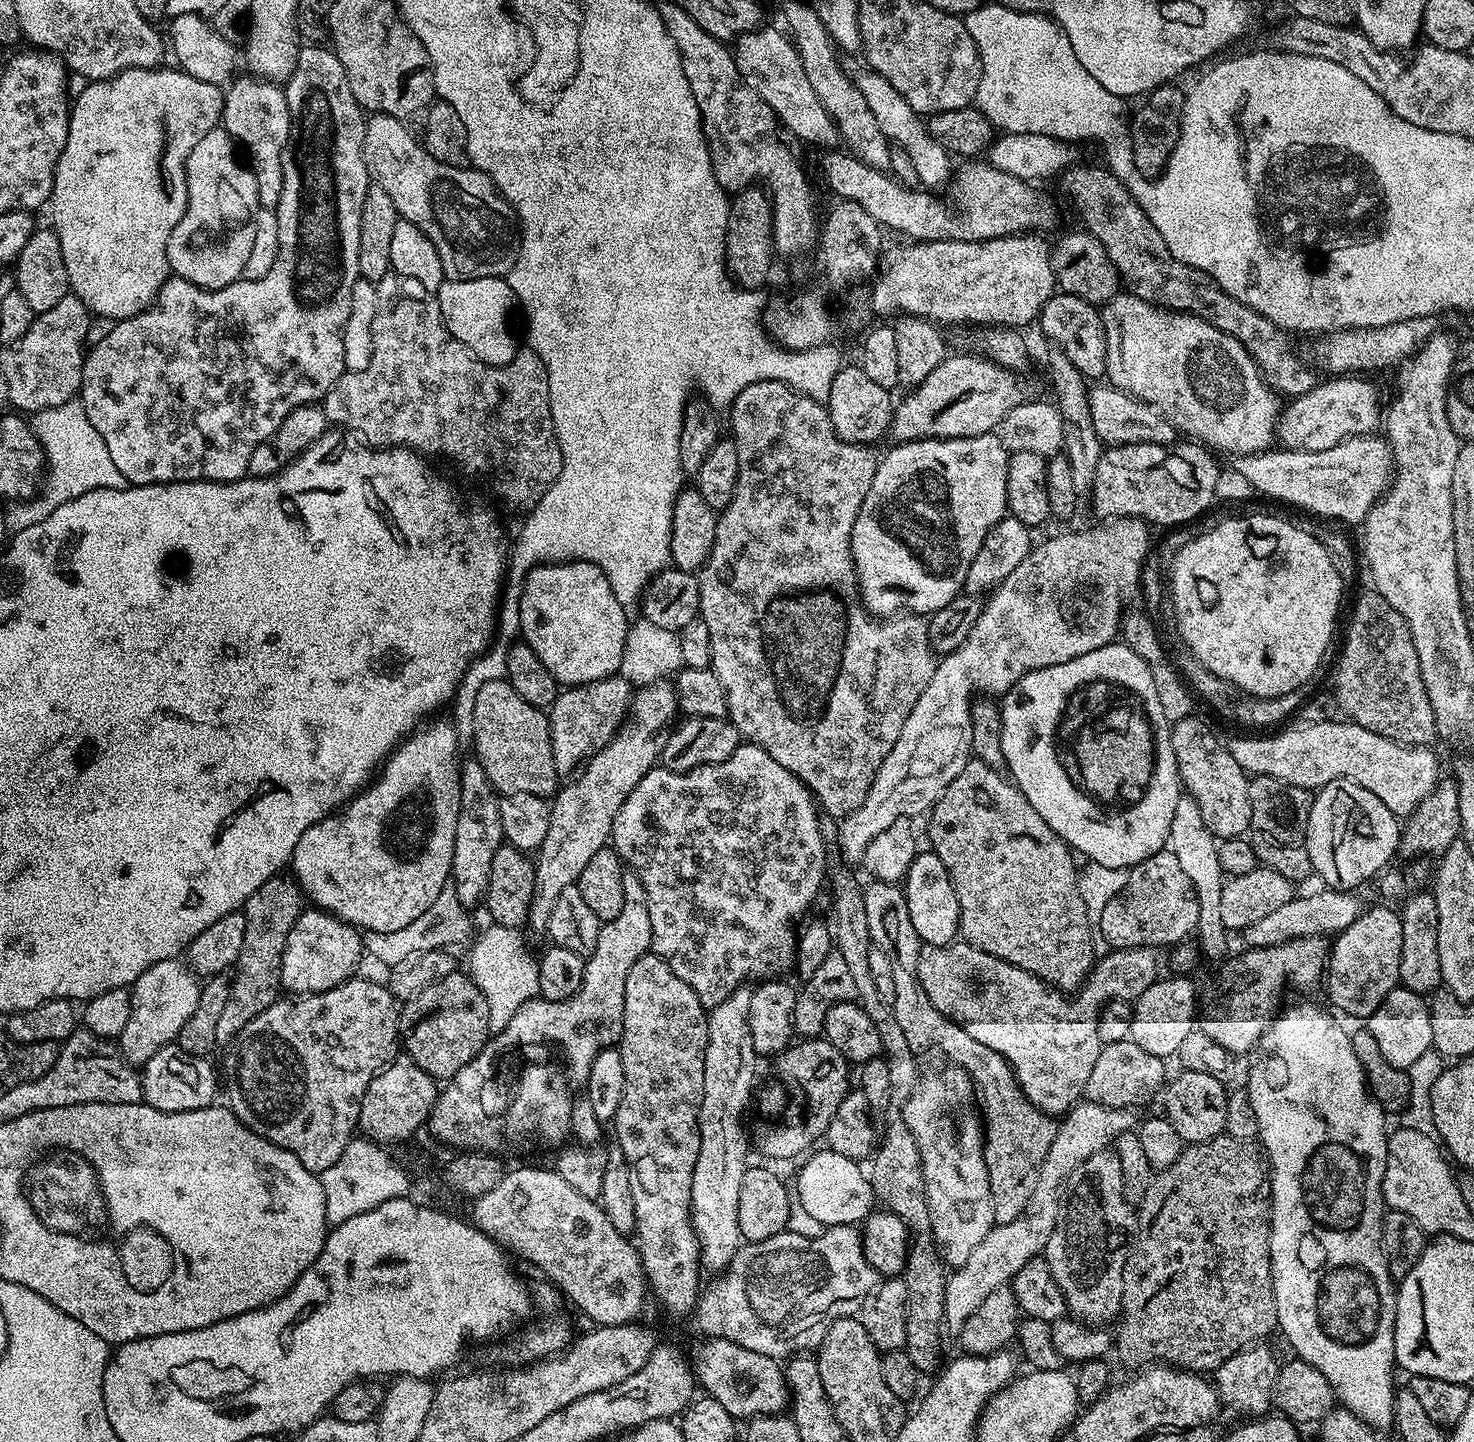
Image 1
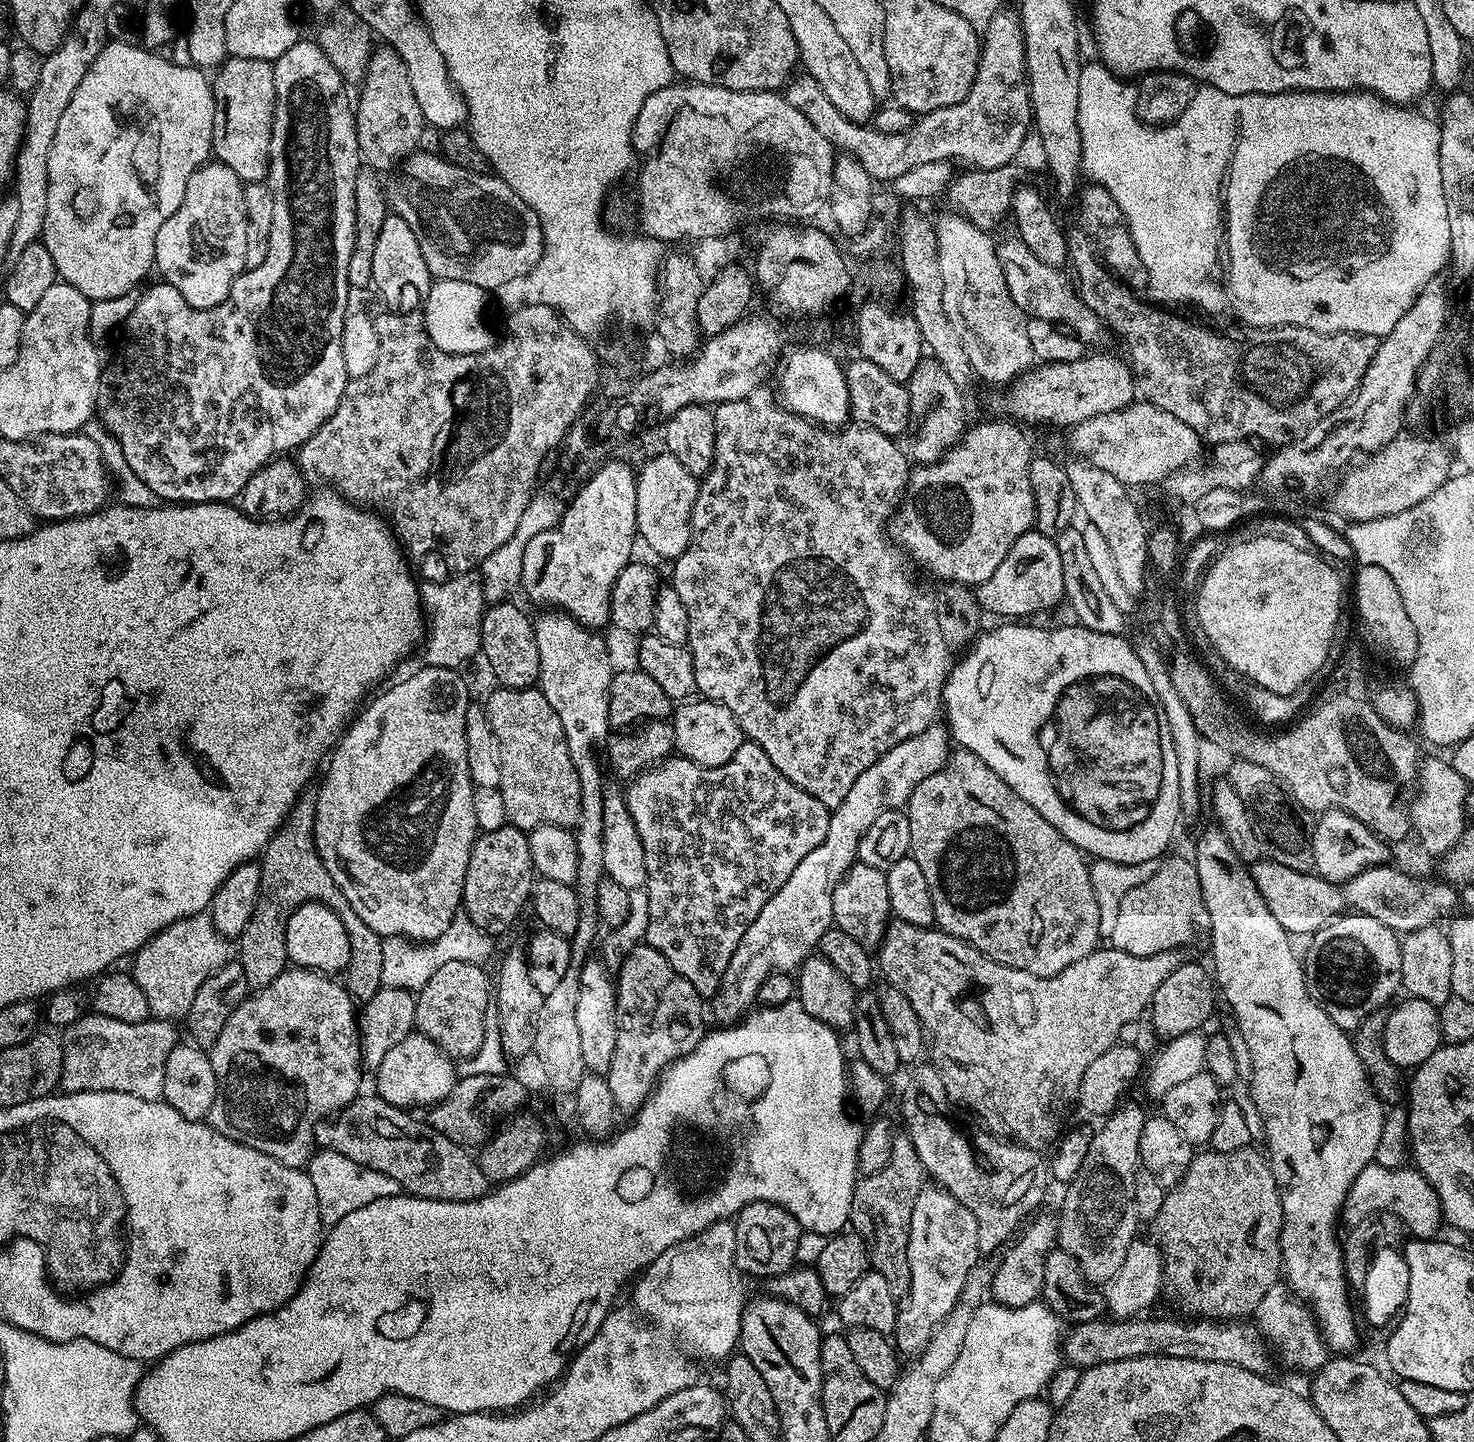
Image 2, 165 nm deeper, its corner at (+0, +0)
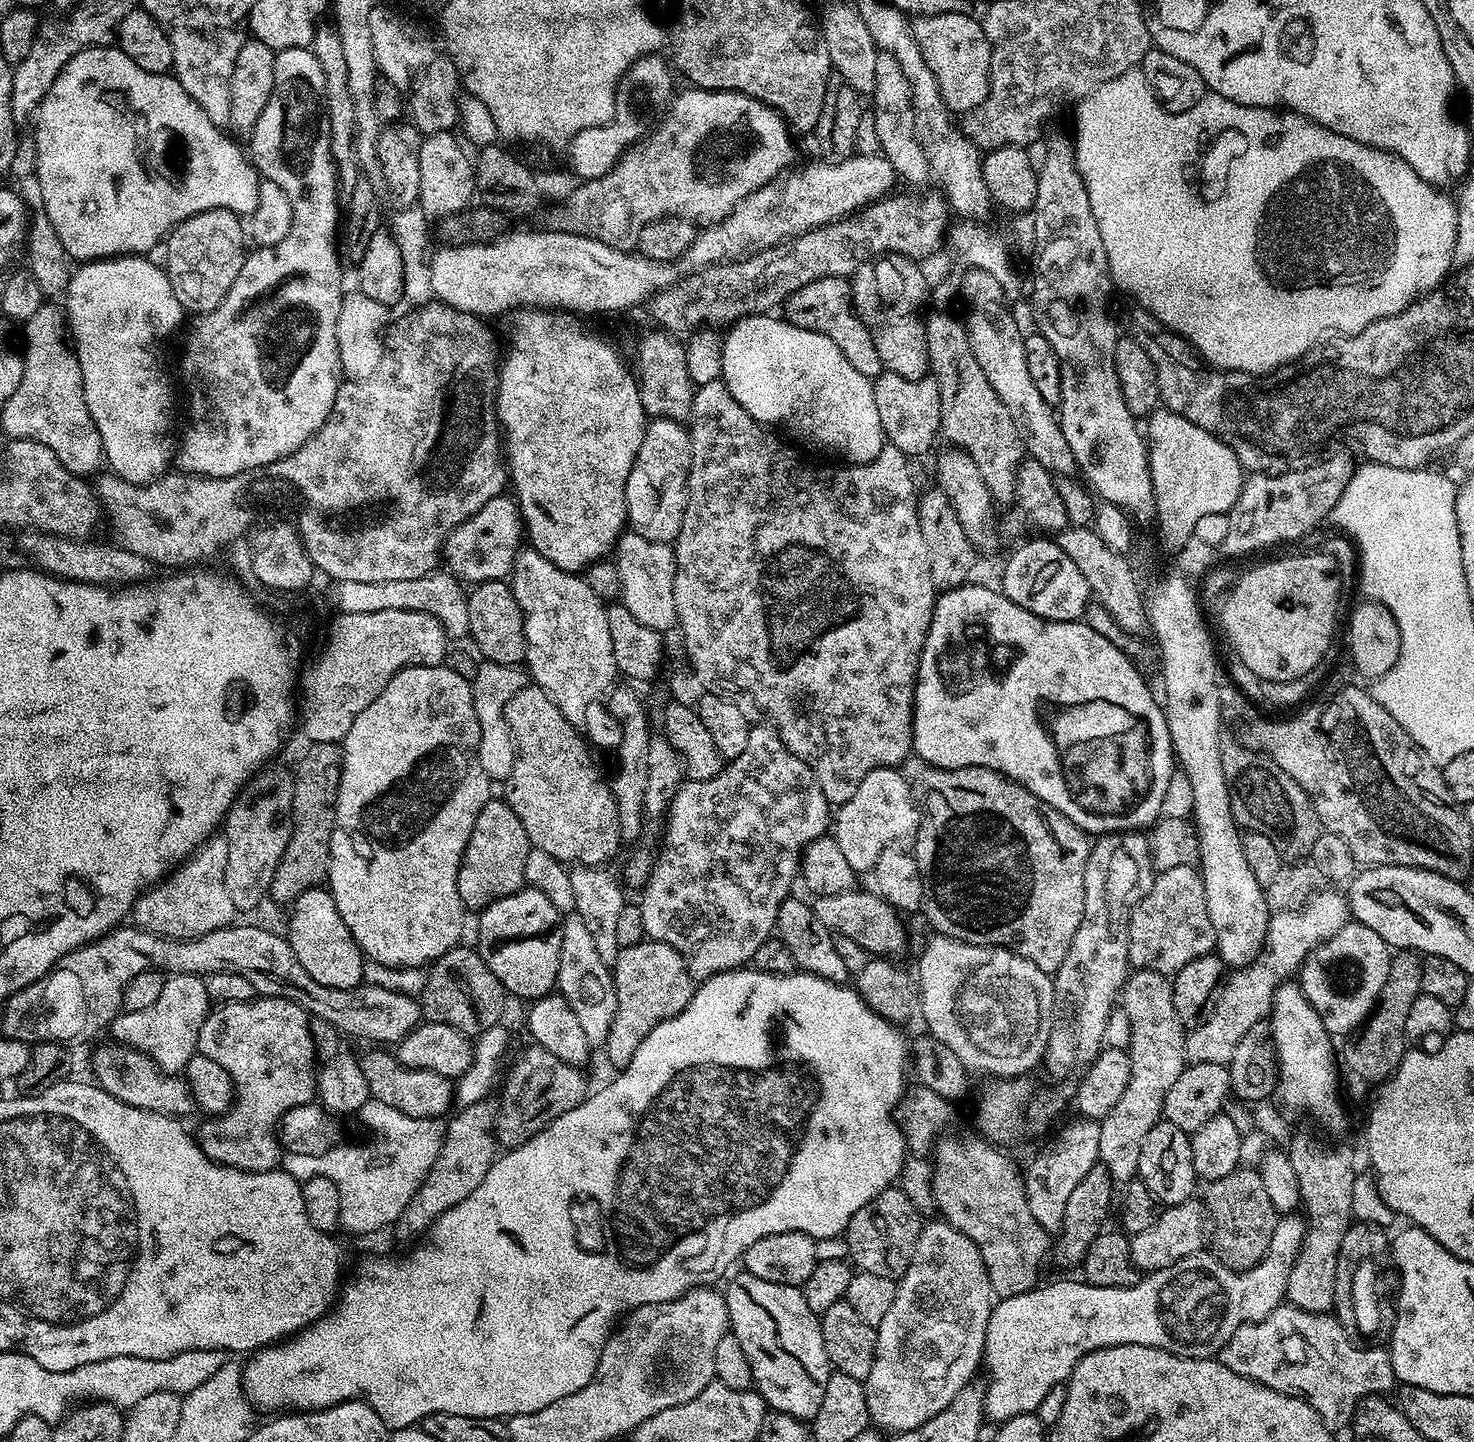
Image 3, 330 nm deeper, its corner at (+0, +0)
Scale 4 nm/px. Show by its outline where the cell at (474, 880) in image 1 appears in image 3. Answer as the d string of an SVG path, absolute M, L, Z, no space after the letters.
M484 660L477 666L476 673L471 673L470 683L474 698L474 714L478 714L478 730L480 731L476 757L478 762L482 762L482 770L486 770L489 781L507 781L510 770L514 770L516 747L504 717L504 704L514 694L518 694L518 690L529 687L529 673L518 664L499 664Z

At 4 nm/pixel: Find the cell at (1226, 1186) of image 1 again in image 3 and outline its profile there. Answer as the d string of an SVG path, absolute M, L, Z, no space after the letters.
M1252 1166L1235 1168L1226 1178L1218 1178L1207 1185L1208 1200L1206 1211L1210 1217L1210 1224L1214 1231L1211 1233L1211 1243L1216 1243L1215 1251L1221 1260L1232 1265L1237 1272L1245 1272L1252 1268L1266 1254L1270 1246L1270 1238L1274 1238L1278 1213L1274 1210L1274 1202L1270 1202L1270 1193L1262 1182L1259 1171Z

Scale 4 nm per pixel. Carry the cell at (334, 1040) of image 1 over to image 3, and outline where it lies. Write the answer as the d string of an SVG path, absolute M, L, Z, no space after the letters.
M260 996L251 1000L243 1000L237 1004L222 1004L213 1007L209 1011L208 1017L202 1022L202 1030L198 1034L198 1052L199 1055L206 1058L214 1058L214 1062L218 1062L218 1066L222 1066L222 1070L226 1070L226 1074L230 1074L230 1078L236 1087L236 1100L240 1102L244 1100L244 1124L240 1120L235 1120L232 1114L220 1114L215 1118L208 1118L206 1119L208 1121L200 1129L195 1129L194 1139L196 1143L200 1145L200 1148L206 1154L206 1158L210 1158L216 1164L224 1164L227 1168L240 1168L244 1172L273 1171L282 1160L282 1149L277 1132L280 1119L294 1106L313 1103L314 1097L317 1095L318 1057L314 1050L312 1025L308 1013L304 1011L302 1006L277 996Z

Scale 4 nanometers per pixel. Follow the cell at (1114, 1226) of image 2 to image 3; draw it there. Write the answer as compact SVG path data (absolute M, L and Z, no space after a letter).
M1145 968L1133 971L1124 981L1122 1005L1130 1016L1130 1082L1118 1106L1100 1121L1100 1159L1117 1185L1126 1186L1138 1176L1138 1154L1142 1142L1162 1119L1164 1099L1178 1074L1186 1067L1188 1032L1174 1007L1174 990L1169 977Z

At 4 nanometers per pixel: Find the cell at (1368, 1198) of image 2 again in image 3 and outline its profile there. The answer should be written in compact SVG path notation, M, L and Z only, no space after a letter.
M1284 1214L1276 1221L1276 1229L1274 1230L1274 1238L1270 1238L1270 1246L1266 1250L1266 1254L1252 1268L1247 1268L1245 1272L1237 1272L1231 1264L1220 1259L1219 1255L1213 1254L1208 1250L1201 1250L1182 1258L1178 1262L1174 1262L1174 1266L1166 1266L1157 1272L1149 1272L1141 1275L1140 1281L1130 1285L1129 1288L1107 1288L1106 1286L1094 1286L1085 1282L1083 1279L1077 1280L1056 1280L1053 1284L1041 1283L1039 1286L1032 1288L1026 1294L1014 1294L1005 1300L997 1299L992 1306L990 1314L990 1322L986 1326L986 1338L984 1339L984 1359L983 1367L988 1367L988 1380L986 1379L986 1387L984 1389L984 1411L989 1421L1003 1422L1021 1416L1027 1412L1035 1413L1046 1394L1054 1386L1065 1383L1068 1375L1074 1370L1074 1366L1086 1354L1090 1354L1094 1350L1102 1350L1110 1346L1122 1346L1123 1344L1137 1344L1138 1346L1154 1346L1166 1350L1175 1356L1185 1356L1186 1358L1194 1358L1195 1360L1207 1360L1209 1358L1219 1357L1220 1351L1226 1346L1226 1342L1230 1342L1230 1338L1234 1335L1234 1330L1238 1330L1238 1326L1242 1326L1246 1322L1258 1322L1262 1318L1266 1318L1266 1314L1270 1314L1270 1310L1277 1308L1279 1304L1285 1303L1288 1294L1288 1283L1290 1282L1290 1270L1292 1263L1298 1258L1298 1250L1304 1241L1304 1235L1308 1230L1305 1217L1300 1214Z

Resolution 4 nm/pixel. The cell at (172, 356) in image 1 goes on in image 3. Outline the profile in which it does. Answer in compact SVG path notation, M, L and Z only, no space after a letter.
M291 48L276 53L274 90L270 94L270 102L266 102L266 110L262 110L262 118L258 118L252 131L250 159L256 165L256 171L263 179L278 182L278 186L282 186L282 190L286 190L286 198L290 198L290 210L292 211L290 234L286 234L286 238L282 238L282 242L278 242L272 248L257 247L252 250L256 252L249 251L245 255L242 268L244 272L296 272L296 280L292 280L292 284L284 284L284 288L280 288L280 296L276 296L276 300L264 300L264 304L256 304L256 308L252 308L252 312L248 312L248 316L244 316L244 320L240 320L240 288L236 288L236 292L228 292L226 298L213 312L197 315L193 319L196 321L193 322L192 329L188 332L188 349L184 352L184 380L188 383L188 400L192 403L193 424L185 430L181 440L179 437L178 447L174 452L175 467L185 474L230 478L234 474L242 474L246 470L254 470L258 466L266 466L270 462L278 462L303 446L324 425L326 418L332 413L332 407L342 383L336 327L338 326L338 310L346 291L346 285L344 285L344 276L340 273L340 256L336 253L336 240L338 244L336 223L340 224L342 220L342 200L338 195L336 163L332 160L328 107L324 105L325 86L326 77L322 74L322 66L318 66L318 58L314 58L311 48Z

